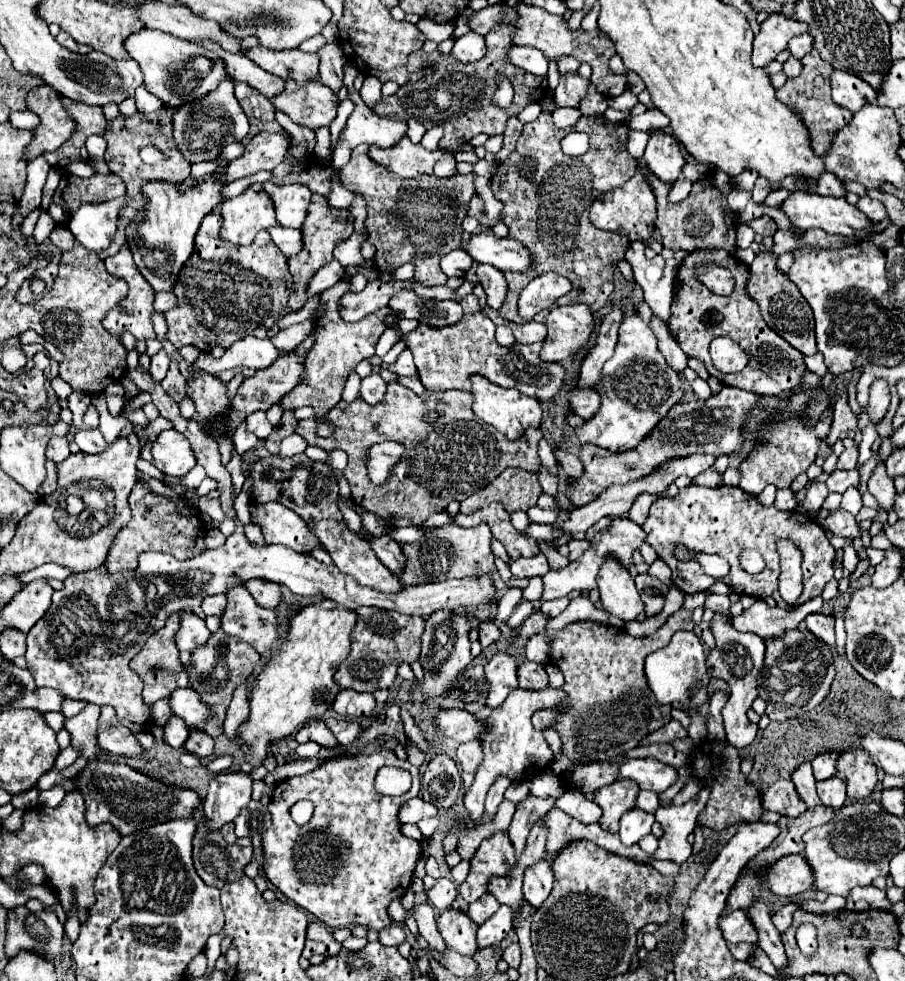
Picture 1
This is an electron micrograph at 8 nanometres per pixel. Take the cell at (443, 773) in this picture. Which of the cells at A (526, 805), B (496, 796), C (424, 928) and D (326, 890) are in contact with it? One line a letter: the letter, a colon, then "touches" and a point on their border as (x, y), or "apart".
A: apart
B: apart
C: apart
D: touches (419, 786)

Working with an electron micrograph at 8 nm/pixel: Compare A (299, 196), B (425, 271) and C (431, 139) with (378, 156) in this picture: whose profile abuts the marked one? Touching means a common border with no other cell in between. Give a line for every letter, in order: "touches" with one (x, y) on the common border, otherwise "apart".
A: apart
B: touches (400, 175)
C: touches (428, 149)

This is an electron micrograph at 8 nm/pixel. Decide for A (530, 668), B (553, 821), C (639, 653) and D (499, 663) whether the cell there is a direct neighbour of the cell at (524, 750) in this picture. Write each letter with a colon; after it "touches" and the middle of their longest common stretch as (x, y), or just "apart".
A: touches (530, 689)
B: apart
C: touches (546, 707)
D: touches (505, 698)

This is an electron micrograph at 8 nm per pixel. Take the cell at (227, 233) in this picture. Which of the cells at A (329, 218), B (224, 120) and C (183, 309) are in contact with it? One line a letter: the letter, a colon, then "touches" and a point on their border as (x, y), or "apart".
A: apart
B: apart
C: touches (231, 242)

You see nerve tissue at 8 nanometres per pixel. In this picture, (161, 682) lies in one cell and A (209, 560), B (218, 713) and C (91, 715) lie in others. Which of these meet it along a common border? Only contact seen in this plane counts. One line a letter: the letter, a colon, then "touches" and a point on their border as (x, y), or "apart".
A: touches (137, 653)
B: touches (187, 674)
C: apart

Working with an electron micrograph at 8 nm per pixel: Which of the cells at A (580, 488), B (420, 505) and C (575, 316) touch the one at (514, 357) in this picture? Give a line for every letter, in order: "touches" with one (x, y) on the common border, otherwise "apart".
A: apart
B: touches (448, 389)
C: touches (543, 360)

